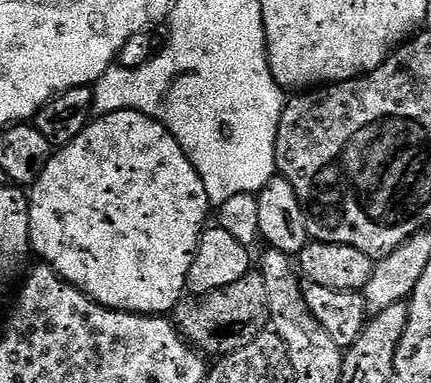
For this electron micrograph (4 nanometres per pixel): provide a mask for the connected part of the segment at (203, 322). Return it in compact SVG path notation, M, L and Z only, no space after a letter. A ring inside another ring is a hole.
M253 269L246 277L242 277L242 281L234 281L234 285L226 285L226 289L214 289L214 293L202 293L201 295L189 294L176 306L174 322L181 339L205 356L233 355L238 349L246 349L246 345L250 345L250 341L254 341L254 337L258 337L269 326L266 281L260 276L259 270Z

